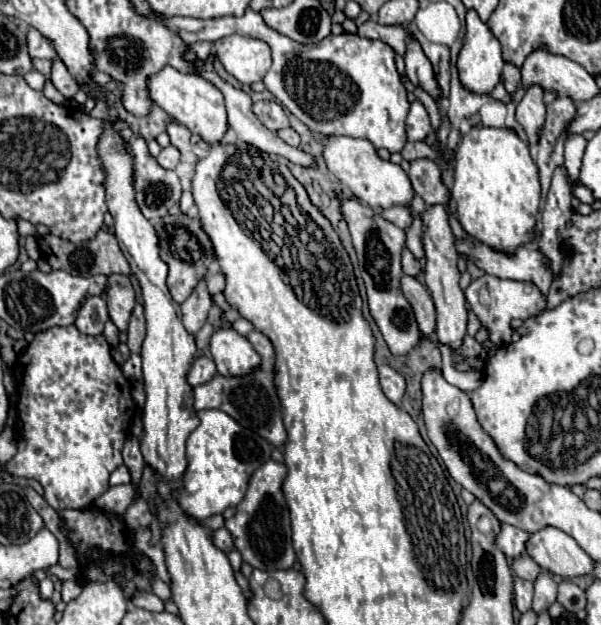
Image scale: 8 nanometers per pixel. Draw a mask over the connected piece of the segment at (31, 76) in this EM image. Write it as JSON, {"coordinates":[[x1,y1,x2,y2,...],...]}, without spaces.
{"coordinates":[[30,71,24,76,24,79,30,87,36,90,43,90,46,77,38,71]]}

